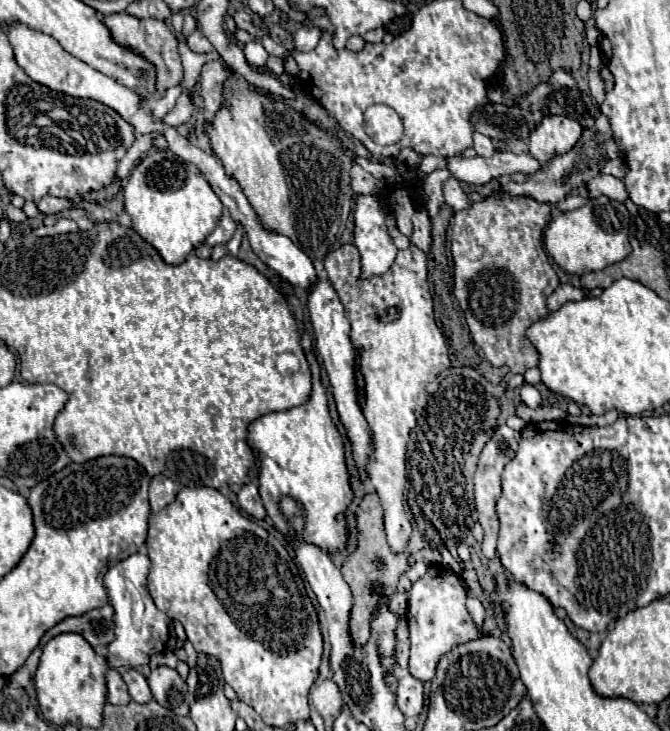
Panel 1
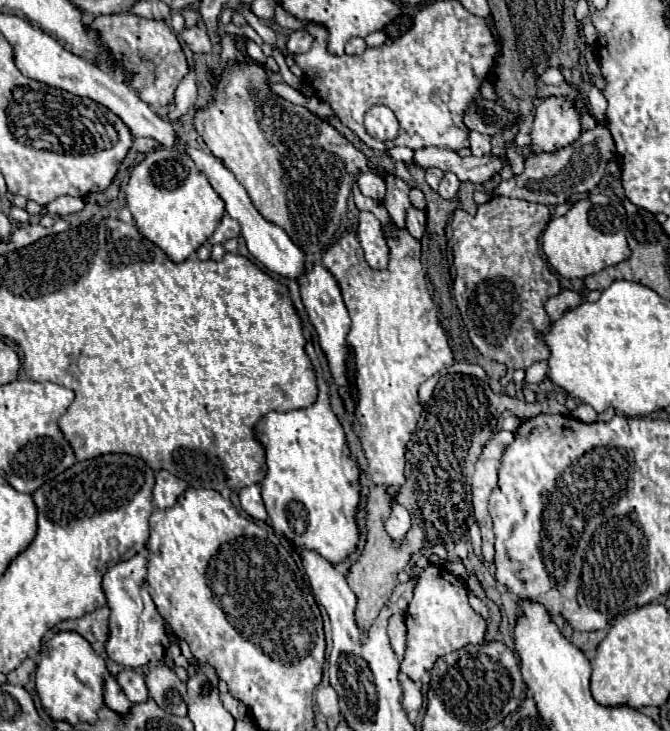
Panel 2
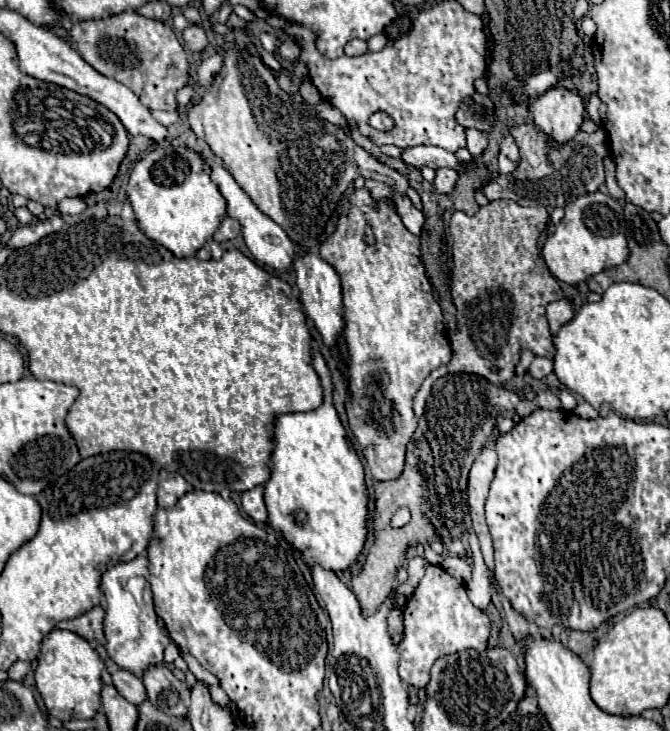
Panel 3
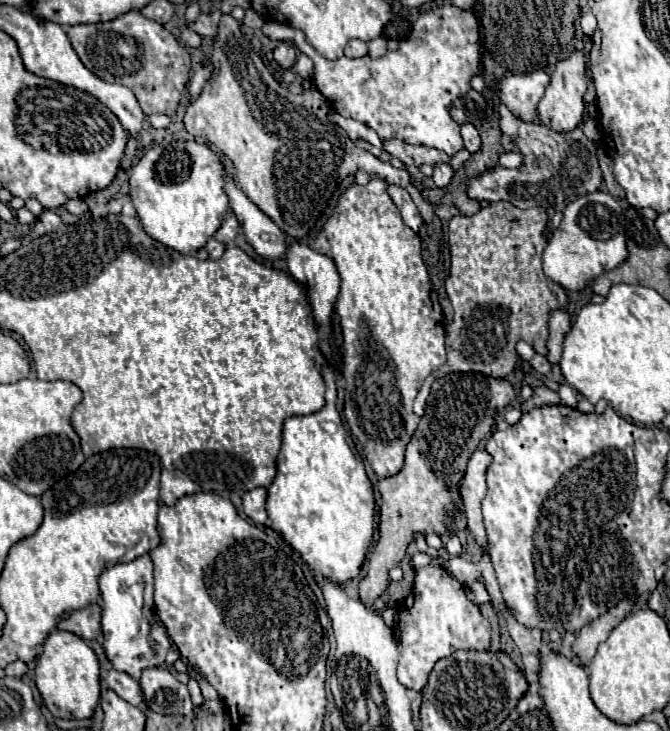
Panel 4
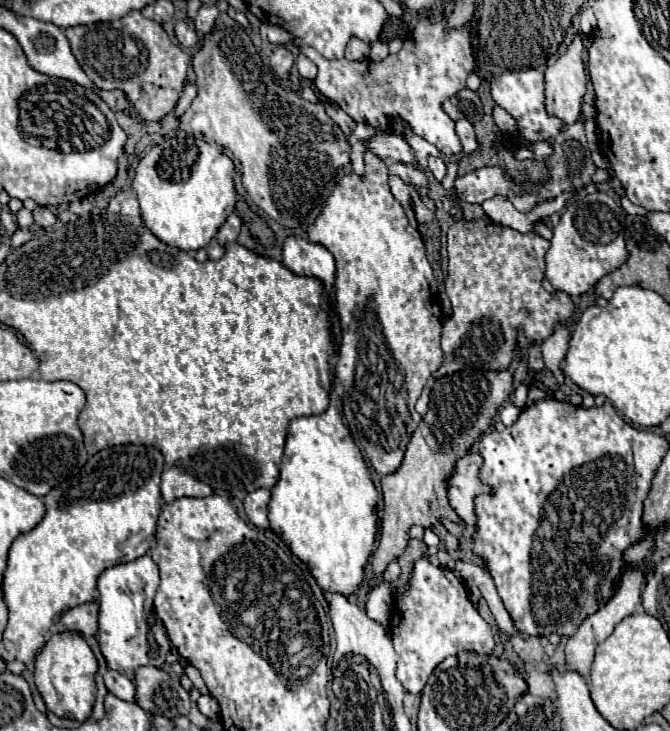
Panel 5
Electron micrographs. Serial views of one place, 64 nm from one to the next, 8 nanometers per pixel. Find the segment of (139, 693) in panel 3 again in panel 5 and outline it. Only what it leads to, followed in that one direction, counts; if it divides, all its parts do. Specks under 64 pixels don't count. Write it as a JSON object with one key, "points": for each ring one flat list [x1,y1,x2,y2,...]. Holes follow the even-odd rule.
{"points":[[108,670,104,674,104,684,106,684,108,692,118,696,120,700,136,702,136,686,128,676,124,676,124,674,116,672,116,670]]}

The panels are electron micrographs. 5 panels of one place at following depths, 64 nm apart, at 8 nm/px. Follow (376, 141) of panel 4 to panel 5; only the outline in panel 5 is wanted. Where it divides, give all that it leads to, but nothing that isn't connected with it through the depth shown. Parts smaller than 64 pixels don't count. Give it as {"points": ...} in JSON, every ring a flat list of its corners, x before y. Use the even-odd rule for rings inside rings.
{"points":[[358,122,358,124,352,128,352,134,350,134,348,140,354,144,354,142,358,142,358,140,372,140,372,138,376,138,374,128,368,126,368,124,364,124,364,122]]}

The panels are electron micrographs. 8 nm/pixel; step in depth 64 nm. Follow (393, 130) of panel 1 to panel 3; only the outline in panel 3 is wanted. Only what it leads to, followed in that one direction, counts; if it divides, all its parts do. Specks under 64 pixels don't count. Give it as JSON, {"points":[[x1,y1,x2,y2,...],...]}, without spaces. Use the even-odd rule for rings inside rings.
{"points":[[378,110,378,112,374,112,370,116,370,126,376,128,376,130,380,130,380,132,388,132,388,130,394,128,394,122,392,122,392,118,386,112]]}

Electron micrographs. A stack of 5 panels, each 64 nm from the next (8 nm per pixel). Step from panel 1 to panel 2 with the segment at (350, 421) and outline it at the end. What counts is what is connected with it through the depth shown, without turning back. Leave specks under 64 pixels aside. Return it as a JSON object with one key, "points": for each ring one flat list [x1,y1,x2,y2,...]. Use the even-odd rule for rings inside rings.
{"points":[[314,264,300,280,300,292,302,292,302,302,306,306,306,312,310,316,310,322,314,324,316,332,318,332,318,340,320,340,320,348,322,352,326,354,326,360,328,360,328,366,330,366,330,372,332,372,332,378,334,378,334,384,338,386,338,392,340,392,340,398,342,398,342,404,346,408,346,412,350,416,354,416,354,408,348,404,350,400,350,390,348,390,348,372,346,372,346,360,348,360,348,344,346,344,346,334,350,330,350,316,348,316,348,310,342,302,342,296,340,296,340,288,334,280,334,276,320,264]]}

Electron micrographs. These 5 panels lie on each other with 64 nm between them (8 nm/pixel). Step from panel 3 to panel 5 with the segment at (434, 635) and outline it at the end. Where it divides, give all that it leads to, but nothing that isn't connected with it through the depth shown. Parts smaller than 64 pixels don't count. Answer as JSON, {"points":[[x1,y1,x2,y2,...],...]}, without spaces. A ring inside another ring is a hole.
{"points":[[420,558,414,564,410,578,410,590,396,602,396,610,390,618,392,640,398,652,398,680,410,694,420,694,432,670,456,652,468,650,476,654,492,654,494,638,490,624,478,614,476,606,468,598,466,586,448,570,432,566]]}

